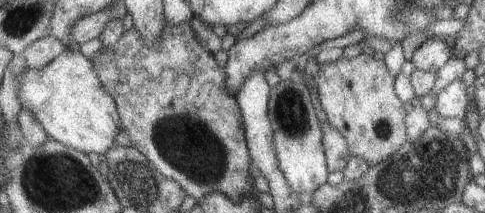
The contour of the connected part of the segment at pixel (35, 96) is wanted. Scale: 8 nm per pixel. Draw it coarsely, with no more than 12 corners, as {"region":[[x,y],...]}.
{"region":[[66,51],[17,81],[50,139],[105,155],[123,131],[92,59]]}

